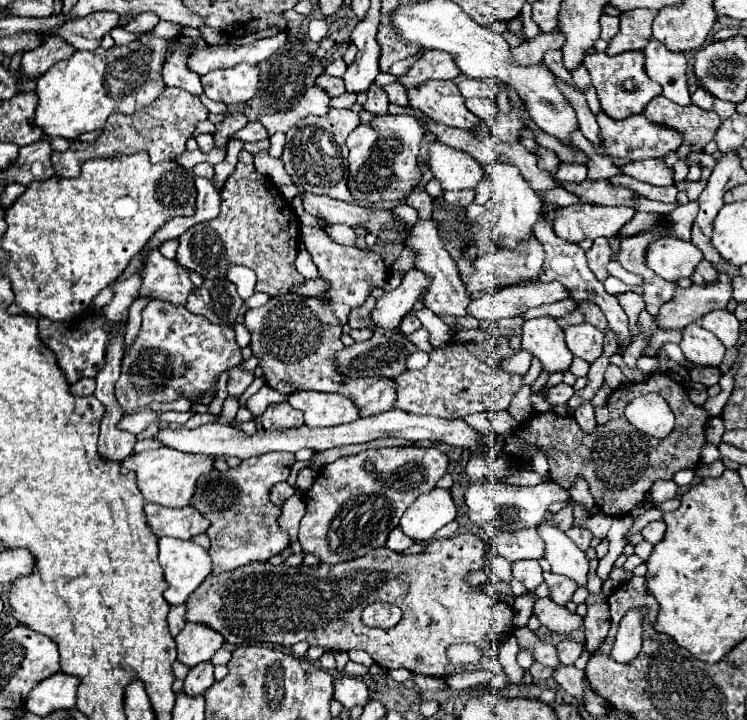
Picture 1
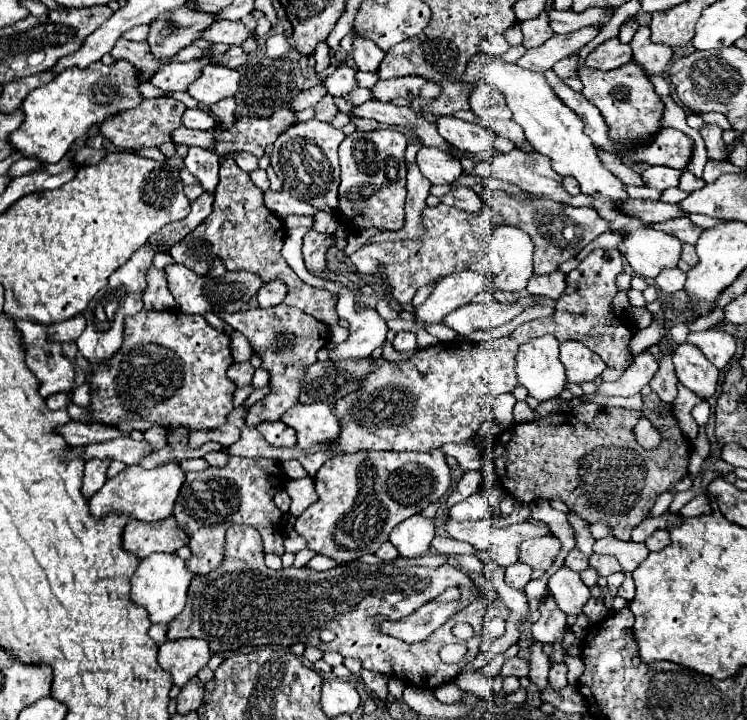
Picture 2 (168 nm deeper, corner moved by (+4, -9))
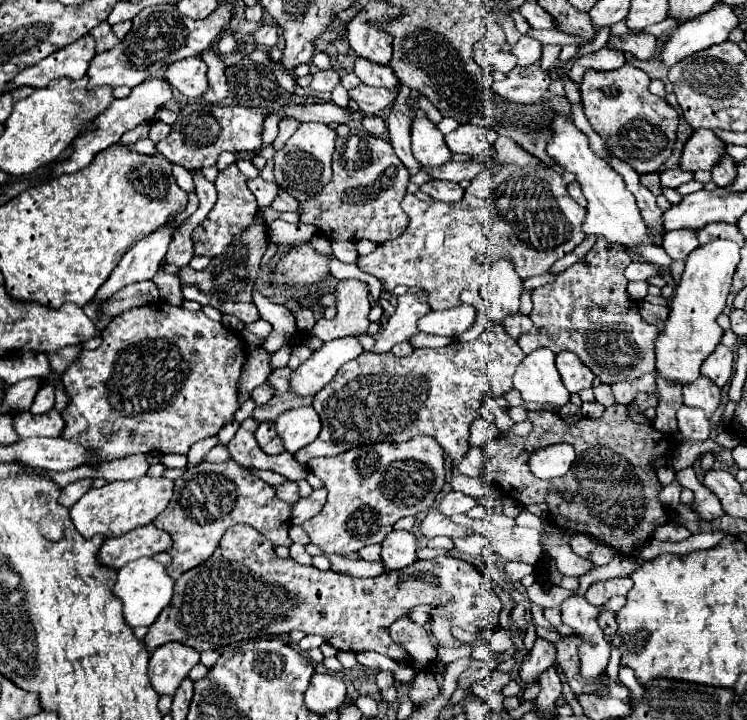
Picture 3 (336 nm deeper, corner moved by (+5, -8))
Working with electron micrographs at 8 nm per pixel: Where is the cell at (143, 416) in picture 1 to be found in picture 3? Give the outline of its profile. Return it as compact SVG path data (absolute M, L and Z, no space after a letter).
M56 409L44 415L32 415L30 411L22 411L16 413L14 429L20 437L60 437L64 429L64 419Z

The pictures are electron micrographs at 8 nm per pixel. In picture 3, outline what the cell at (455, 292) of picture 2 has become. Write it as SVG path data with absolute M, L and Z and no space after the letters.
M424 291L420 297L416 295L400 295L396 311L390 315L386 327L378 333L376 343L372 347L374 353L386 353L392 349L392 345L400 341L408 341L412 335L416 335L416 323L420 317L430 313L428 305L428 293Z

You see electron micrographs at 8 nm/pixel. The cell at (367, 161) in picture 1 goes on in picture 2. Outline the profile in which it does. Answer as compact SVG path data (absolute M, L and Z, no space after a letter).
M371 130L353 132L339 146L341 160L341 184L339 184L339 208L345 218L353 222L359 230L371 226L383 230L401 230L403 226L403 206L407 198L405 188L405 148L407 138L399 130Z

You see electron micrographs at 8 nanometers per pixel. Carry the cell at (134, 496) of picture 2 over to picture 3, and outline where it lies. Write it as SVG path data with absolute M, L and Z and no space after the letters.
M148 475L130 481L114 481L102 489L90 489L74 507L70 507L70 519L86 539L92 539L98 533L104 537L120 537L130 529L152 523L168 507L172 487L174 483L170 479L154 479Z

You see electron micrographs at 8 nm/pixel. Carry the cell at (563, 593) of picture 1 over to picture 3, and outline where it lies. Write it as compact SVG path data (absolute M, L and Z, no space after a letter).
M538 637L532 651L520 663L520 679L522 679L522 683L526 683L526 685L536 683L540 673L544 673L552 665L554 665L554 645L548 643L546 639Z

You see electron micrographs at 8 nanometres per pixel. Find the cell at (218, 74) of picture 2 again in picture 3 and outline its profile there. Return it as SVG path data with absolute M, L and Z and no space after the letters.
M188 57L168 65L164 79L186 97L200 97L208 89L206 65L200 61L200 57Z

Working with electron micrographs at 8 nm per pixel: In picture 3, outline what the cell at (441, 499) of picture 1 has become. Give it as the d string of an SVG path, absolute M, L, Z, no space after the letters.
M392 531L382 543L380 561L384 571L396 571L416 561L416 539L410 531Z

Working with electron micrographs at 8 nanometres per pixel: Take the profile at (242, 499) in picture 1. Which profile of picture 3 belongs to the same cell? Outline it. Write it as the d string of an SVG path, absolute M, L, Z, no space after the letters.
M224 461L218 465L200 463L196 467L186 469L184 475L174 481L174 495L170 505L152 523L172 537L172 547L166 551L172 557L168 575L172 579L178 579L188 569L204 563L218 547L226 529L236 523L254 527L264 537L268 537L276 547L278 545L290 547L292 545L292 539L288 537L290 513L292 503L280 501L276 497L274 487L250 475L246 467L240 467L234 461Z

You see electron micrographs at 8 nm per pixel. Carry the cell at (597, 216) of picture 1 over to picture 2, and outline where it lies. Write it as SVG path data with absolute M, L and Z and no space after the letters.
M487 190L481 198L483 198L483 208L477 214L459 212L455 208L445 206L443 202L437 206L427 206L423 210L423 222L427 232L421 240L417 242L395 240L383 244L379 242L367 244L357 252L353 252L349 260L357 272L371 274L371 276L375 276L375 266L383 262L387 266L387 276L393 286L393 298L397 298L401 304L411 304L417 288L427 286L439 276L467 270L471 264L475 264L479 260L479 236L489 236L499 224L519 226L533 238L535 244L533 274L549 274L557 270L559 264L563 264L569 258L575 258L579 250L583 250L593 238L609 230L609 222L605 222L593 208L587 206L573 208L537 196L533 196L529 204L521 204L513 196L499 190Z

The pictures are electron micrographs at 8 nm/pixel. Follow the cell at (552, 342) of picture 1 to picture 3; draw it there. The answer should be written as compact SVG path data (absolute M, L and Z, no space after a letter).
M536 349L524 357L516 367L514 387L522 393L526 403L550 403L562 407L570 401L568 389L560 381L560 375L554 367L554 353L550 349Z

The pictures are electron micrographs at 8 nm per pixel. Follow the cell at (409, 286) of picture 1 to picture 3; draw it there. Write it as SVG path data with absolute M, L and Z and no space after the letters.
M342 337L328 341L322 349L314 351L308 361L292 371L290 391L298 397L314 397L326 383L332 381L336 371L350 359L362 353L362 345L356 337Z

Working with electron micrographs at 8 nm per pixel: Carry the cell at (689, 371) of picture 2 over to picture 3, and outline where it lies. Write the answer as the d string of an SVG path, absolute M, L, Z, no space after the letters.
M698 377L694 383L686 385L682 391L684 391L684 405L702 409L708 419L712 419L714 411L722 401L720 389L708 377Z

